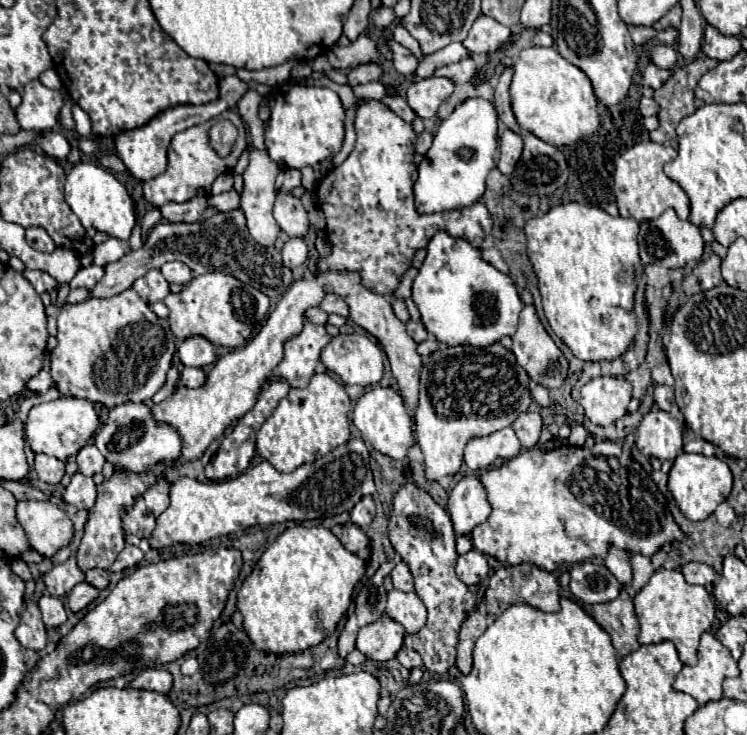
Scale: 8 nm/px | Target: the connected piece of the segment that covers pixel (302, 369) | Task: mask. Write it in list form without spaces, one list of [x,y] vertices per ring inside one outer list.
[[[306,321],[298,337],[284,343],[284,357],[274,369],[274,379],[286,379],[290,387],[308,385],[310,377],[320,363],[320,353],[328,345],[332,335],[326,331],[326,325],[316,325]]]

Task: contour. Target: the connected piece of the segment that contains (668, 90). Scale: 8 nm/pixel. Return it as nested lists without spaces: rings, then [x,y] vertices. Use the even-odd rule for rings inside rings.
[[[708,57],[696,59],[686,63],[684,67],[676,69],[676,73],[660,87],[654,91],[654,99],[660,105],[660,125],[650,133],[650,139],[662,145],[678,147],[678,137],[676,137],[676,125],[680,123],[682,117],[692,115],[696,111],[694,107],[694,87],[698,85],[700,77],[714,69],[718,61],[712,61]]]

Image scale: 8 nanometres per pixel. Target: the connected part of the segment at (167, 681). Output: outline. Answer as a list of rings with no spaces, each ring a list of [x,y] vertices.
[[[144,669],[132,683],[134,689],[146,689],[156,693],[168,693],[172,689],[172,675],[166,669]]]

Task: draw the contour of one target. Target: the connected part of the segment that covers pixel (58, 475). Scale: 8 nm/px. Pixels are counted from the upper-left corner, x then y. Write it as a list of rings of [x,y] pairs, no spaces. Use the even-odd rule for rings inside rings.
[[[36,455],[34,471],[40,481],[56,485],[64,477],[64,461],[60,461],[56,457],[48,457],[48,455]]]

